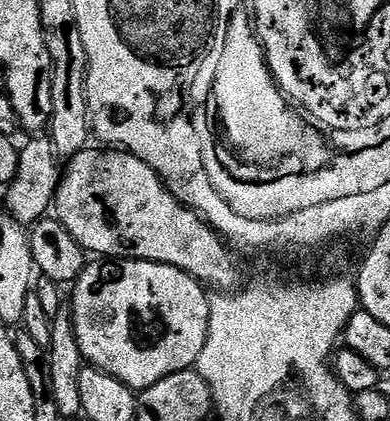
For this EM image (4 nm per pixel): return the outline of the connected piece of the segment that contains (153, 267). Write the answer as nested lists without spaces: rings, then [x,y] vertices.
[[[140,259],[91,261],[74,280],[74,287],[71,299],[69,295],[69,314],[75,320],[75,336],[84,360],[117,377],[117,381],[129,385],[132,391],[145,392],[173,373],[192,370],[201,357],[201,349],[205,349],[209,337],[211,299],[203,292],[204,284],[189,273],[173,265]]]

